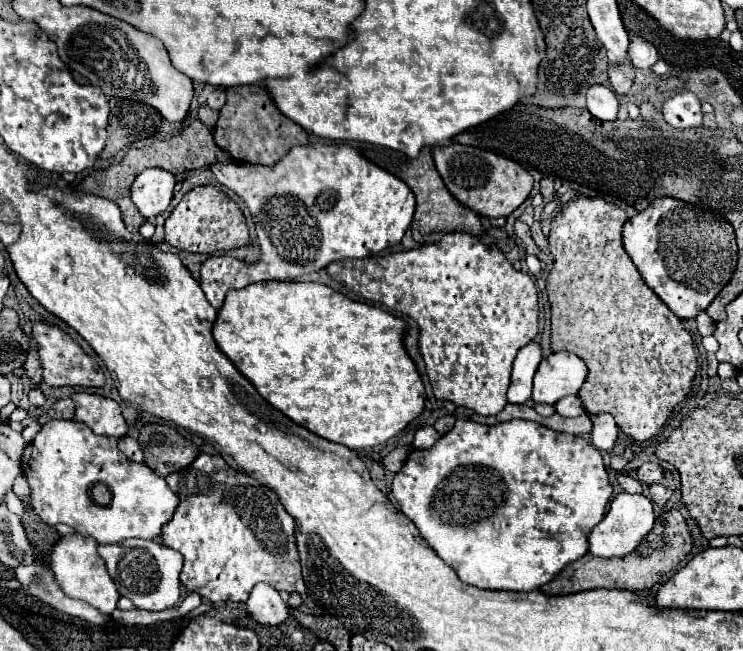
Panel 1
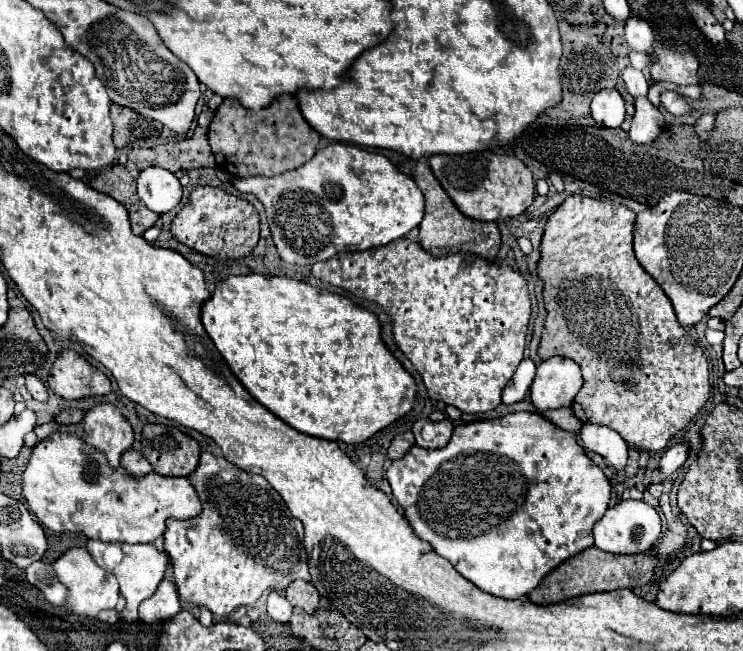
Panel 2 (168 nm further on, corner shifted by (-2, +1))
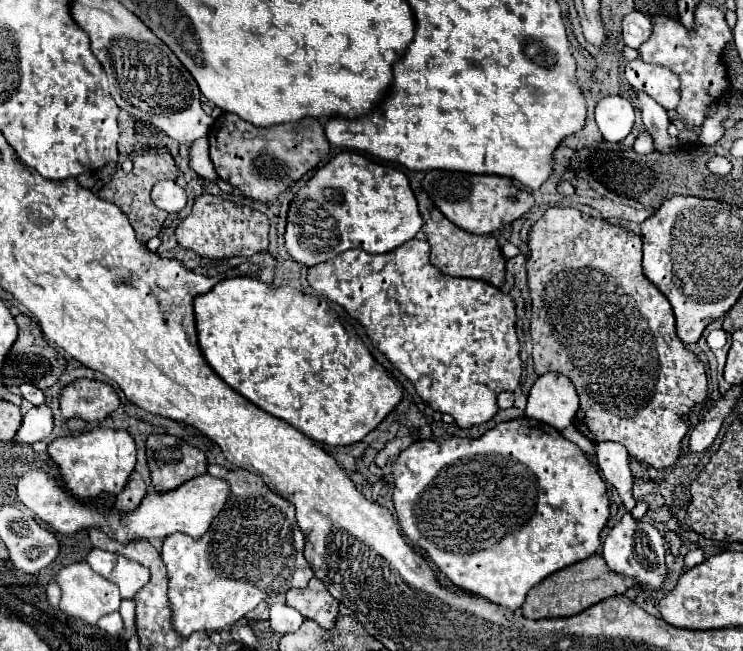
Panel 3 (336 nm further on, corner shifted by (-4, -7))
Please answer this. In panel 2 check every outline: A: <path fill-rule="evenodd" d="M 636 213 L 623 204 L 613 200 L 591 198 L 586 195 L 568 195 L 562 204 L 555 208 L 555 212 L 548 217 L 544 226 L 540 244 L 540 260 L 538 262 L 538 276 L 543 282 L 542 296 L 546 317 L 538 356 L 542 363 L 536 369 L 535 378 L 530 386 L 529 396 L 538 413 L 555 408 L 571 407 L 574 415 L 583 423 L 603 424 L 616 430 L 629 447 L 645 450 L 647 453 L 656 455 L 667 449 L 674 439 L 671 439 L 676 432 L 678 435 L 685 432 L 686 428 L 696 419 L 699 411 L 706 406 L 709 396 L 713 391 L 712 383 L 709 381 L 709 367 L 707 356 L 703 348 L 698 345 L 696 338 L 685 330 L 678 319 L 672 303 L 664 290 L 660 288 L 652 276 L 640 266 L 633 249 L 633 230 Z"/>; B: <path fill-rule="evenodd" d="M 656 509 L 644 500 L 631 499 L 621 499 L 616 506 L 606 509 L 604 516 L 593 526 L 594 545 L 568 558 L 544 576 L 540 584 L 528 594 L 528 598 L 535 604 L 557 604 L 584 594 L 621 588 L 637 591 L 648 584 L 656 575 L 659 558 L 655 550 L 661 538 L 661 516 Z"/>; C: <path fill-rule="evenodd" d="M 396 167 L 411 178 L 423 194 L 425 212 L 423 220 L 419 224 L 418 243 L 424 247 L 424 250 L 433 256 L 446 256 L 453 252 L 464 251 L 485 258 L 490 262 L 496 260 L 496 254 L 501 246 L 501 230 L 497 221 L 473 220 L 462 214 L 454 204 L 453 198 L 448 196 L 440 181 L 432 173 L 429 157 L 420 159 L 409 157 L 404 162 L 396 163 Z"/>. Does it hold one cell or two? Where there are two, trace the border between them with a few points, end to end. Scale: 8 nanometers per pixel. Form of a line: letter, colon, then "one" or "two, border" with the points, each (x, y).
A: two, border (542, 361), (553, 355), (561, 355), (573, 359), (579, 365), (582, 385), (571, 406)
B: two, border (592, 545), (604, 551), (619, 554), (654, 550)
C: one

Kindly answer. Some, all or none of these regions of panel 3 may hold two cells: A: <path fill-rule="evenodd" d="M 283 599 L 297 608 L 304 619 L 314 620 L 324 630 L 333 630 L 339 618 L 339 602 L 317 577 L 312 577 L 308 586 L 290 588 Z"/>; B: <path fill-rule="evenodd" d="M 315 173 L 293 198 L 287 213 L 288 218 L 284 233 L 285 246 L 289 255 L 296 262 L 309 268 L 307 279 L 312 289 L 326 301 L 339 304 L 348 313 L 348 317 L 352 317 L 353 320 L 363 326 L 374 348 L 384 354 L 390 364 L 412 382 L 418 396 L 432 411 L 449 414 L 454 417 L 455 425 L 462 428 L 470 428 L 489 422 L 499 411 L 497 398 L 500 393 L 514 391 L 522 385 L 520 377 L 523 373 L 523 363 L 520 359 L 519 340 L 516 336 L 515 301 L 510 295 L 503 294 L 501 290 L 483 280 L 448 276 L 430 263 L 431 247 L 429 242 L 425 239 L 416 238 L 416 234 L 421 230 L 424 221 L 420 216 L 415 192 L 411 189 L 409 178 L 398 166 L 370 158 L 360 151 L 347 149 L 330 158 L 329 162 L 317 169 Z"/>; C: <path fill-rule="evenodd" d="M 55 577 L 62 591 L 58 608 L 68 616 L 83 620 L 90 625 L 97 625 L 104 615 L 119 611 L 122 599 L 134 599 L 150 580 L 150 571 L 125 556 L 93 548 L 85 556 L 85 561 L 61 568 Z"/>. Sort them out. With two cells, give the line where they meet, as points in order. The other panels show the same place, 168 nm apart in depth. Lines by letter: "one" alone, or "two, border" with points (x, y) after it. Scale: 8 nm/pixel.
A: one
B: two, border (415, 237), (384, 253), (368, 253), (359, 248), (346, 249), (308, 267)
C: two, border (85, 560), (96, 573), (113, 582), (123, 598)

